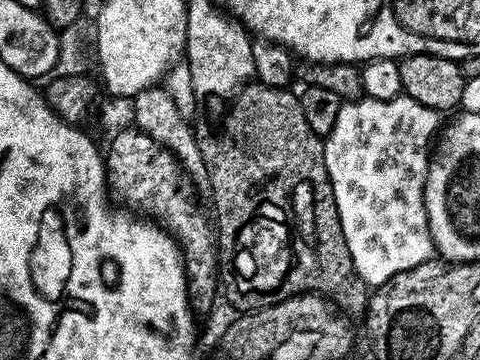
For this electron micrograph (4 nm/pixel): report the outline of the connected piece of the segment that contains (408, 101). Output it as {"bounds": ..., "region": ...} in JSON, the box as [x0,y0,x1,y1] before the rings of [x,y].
{"bounds":[324,95,443,286],"region":[[[404,95],[386,101],[362,96],[342,104],[331,135],[324,138],[325,166],[335,191],[343,239],[347,239],[353,269],[365,280],[366,286],[383,286],[395,275],[419,267],[434,256],[435,246],[425,206],[425,184],[431,150],[443,125],[441,117],[438,110],[423,107],[423,103],[415,103],[415,99]]]}

